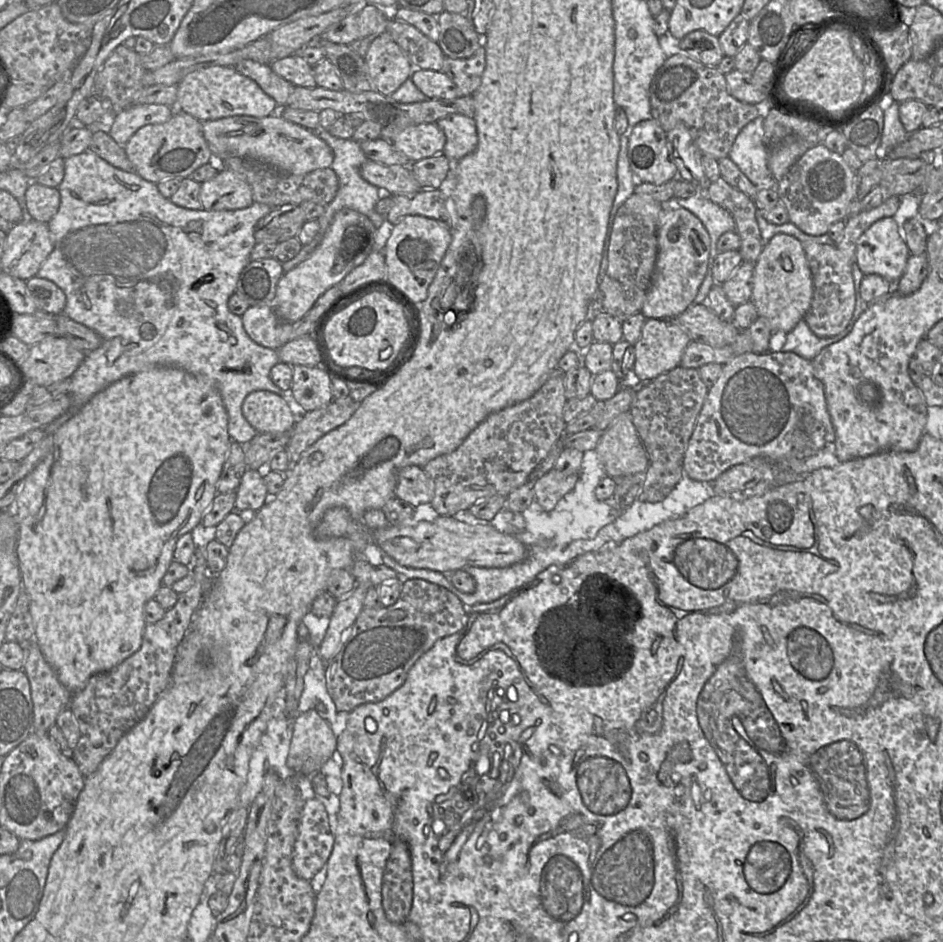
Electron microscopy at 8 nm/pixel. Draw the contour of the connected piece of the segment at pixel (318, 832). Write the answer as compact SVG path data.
M315 796L306 799L292 855L296 874L302 879L311 880L327 863L334 840L334 831L322 800Z

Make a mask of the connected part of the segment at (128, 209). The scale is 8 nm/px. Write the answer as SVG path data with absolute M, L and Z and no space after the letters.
M90 150L64 160L64 178L58 186L58 191L60 193L60 207L55 216L47 223L48 229L52 234L53 250L40 267L36 276L53 282L64 292L66 305L63 314L73 321L95 331L101 337L102 343L97 349L86 353L83 362L70 377L69 395L71 397L71 405L60 417L45 427L40 427L45 430L46 434L53 434L96 393L105 389L110 384L125 376L155 366L181 368L214 386L219 392L228 414L228 434L232 441L242 445L246 445L258 433L242 413L243 401L251 392L266 390L280 395L288 402L293 412L296 412L297 419L303 413L306 413L294 398L291 390L282 390L271 379L270 371L272 367L280 362L278 350L267 348L254 342L246 333L241 316L233 314L228 308L228 300L236 291L239 276L251 261L250 254L256 245L254 237L256 224L261 218L271 213L275 207L258 202L254 202L251 206L238 210L192 210L179 207L172 203L170 199L162 196L155 183L143 179L135 171L127 172L111 165Z

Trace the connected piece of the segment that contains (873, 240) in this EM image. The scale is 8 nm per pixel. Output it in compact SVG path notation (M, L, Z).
M893 217L874 222L856 244L856 262L863 274L878 274L892 283L904 274L910 255Z

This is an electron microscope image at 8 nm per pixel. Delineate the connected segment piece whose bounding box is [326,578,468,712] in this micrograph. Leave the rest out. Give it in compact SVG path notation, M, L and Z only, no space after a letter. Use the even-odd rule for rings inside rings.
M407 579L402 584L398 600L388 607L364 607L347 633L336 654L326 662L326 686L336 709L351 712L357 706L379 702L403 685L409 670L439 639L460 632L466 625L468 608L451 591L424 579ZM401 609L405 617L393 618L393 612Z

